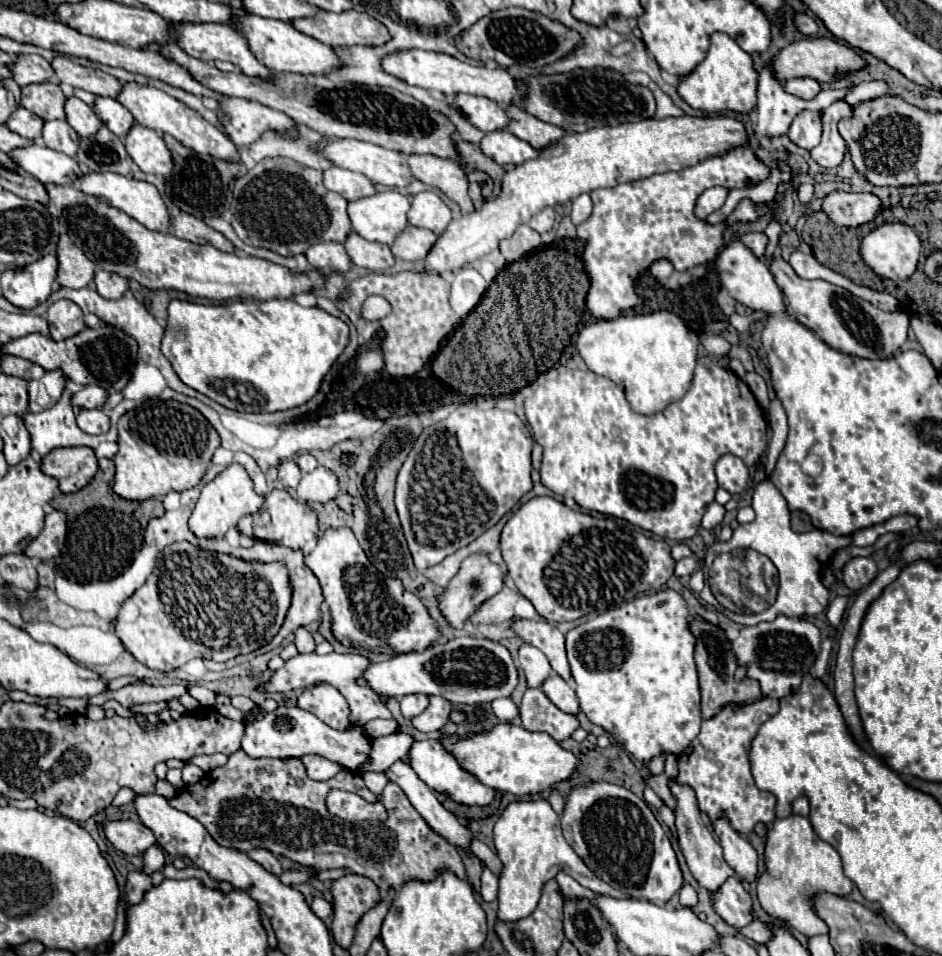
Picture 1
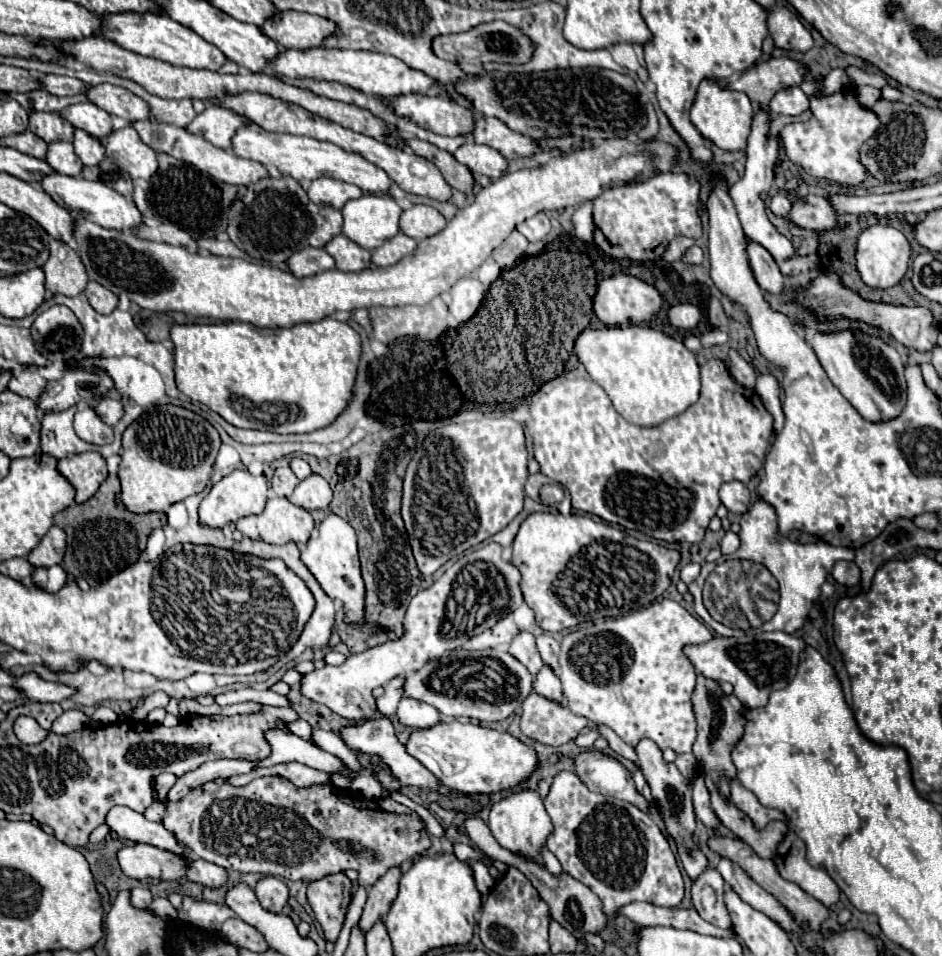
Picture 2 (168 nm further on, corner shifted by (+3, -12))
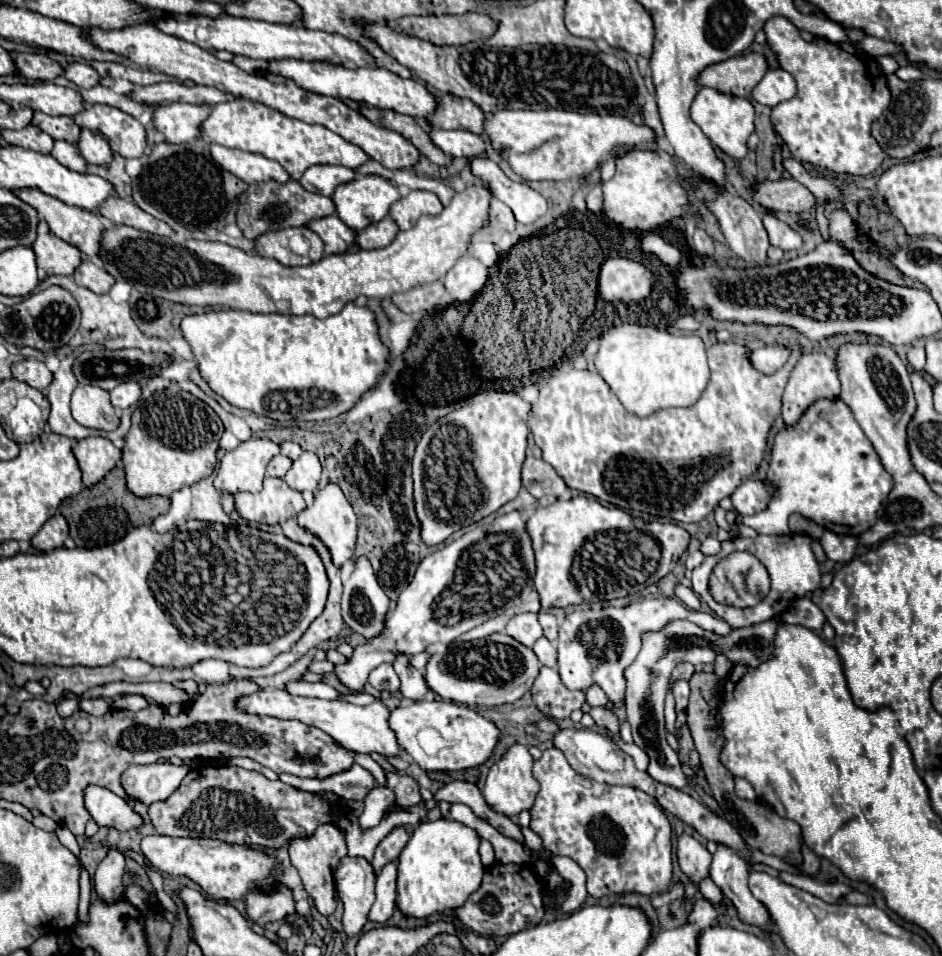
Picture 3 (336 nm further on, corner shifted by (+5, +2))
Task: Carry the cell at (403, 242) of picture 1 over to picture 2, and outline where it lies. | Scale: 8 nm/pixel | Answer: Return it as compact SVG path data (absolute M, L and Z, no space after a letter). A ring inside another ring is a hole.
M399 232L395 238L387 240L381 248L377 248L371 256L371 262L375 266L393 266L401 262L407 254L413 254L417 246L417 240L407 238L403 232Z

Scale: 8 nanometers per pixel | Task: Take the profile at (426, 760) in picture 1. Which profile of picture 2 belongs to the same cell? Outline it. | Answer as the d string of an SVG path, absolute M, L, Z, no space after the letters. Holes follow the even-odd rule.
M389 718L367 720L363 724L355 724L355 726L343 728L341 734L343 734L343 742L351 750L365 752L365 754L377 754L389 766L389 770L401 780L401 784L405 784L405 786L417 786L417 788L427 790L427 792L439 792L443 788L443 784L417 758L411 758L411 754L407 754L407 750L405 750L403 744L399 744L399 740L395 738L395 732L393 732L393 726L391 726Z

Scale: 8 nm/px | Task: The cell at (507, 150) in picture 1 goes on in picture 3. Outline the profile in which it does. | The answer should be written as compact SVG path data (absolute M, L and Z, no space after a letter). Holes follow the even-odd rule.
M433 130L429 132L429 140L433 140L433 144L441 148L445 154L455 158L473 158L485 152L483 138L465 130Z

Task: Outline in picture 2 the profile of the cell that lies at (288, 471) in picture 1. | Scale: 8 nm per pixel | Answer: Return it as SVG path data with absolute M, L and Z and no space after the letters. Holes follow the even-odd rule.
M279 466L279 468L275 470L275 474L273 474L273 480L271 480L273 494L283 496L283 498L289 498L297 484L299 484L299 480L297 480L297 476L291 472L289 466Z

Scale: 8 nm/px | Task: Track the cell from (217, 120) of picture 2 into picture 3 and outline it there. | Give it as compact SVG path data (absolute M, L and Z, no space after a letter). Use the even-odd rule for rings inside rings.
M165 104L165 106L151 106L153 128L155 132L163 134L165 142L169 144L183 144L199 134L201 122L209 116L211 106L193 106L193 104Z

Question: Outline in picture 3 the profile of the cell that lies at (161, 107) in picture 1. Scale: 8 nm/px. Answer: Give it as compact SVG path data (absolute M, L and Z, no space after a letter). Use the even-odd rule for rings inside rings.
M211 144L211 156L225 170L229 170L231 174L235 174L239 180L243 180L247 184L269 182L269 180L283 184L283 182L291 180L291 176L285 172L285 168L281 168L281 164L277 164L275 160L269 160L261 154Z

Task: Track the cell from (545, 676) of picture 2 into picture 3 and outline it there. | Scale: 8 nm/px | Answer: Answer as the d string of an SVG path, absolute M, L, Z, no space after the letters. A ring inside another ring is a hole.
M541 636L535 644L533 644L533 652L537 654L537 658L541 660L541 664L549 666L549 668L557 668L557 650L555 646L545 638Z

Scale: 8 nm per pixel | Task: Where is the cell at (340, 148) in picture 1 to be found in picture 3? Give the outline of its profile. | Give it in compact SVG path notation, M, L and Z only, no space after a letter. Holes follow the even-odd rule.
M233 100L215 104L211 114L201 122L199 138L203 138L209 144L221 144L227 148L263 154L269 160L279 162L291 174L293 180L299 180L301 174L315 164L339 164L355 170L367 160L367 154L359 146L343 140L329 128L289 118L253 100Z

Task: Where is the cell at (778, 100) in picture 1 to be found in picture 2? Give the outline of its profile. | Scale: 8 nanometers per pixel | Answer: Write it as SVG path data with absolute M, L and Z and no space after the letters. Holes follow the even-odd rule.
M761 108L755 110L753 114L753 126L751 126L751 134L749 134L749 140L747 140L747 148L745 148L745 154L747 154L747 164L745 164L745 174L743 178L739 178L729 194L731 194L731 200L733 200L733 206L739 214L739 220L741 220L741 226L745 230L745 236L763 246L773 258L777 264L781 264L783 260L791 258L795 254L795 248L793 244L781 236L773 224L769 222L767 214L765 214L765 200L767 200L767 192L769 188L773 186L773 166L775 166L775 160L777 160L777 154L779 154L779 138L777 136L769 136L769 128L771 128L771 122L773 122L773 116L771 112L765 112Z

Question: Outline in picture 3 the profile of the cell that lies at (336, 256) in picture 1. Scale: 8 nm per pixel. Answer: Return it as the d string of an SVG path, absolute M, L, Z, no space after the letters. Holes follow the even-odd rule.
M307 226L285 228L257 236L253 254L273 258L283 266L307 266L323 258L323 242Z

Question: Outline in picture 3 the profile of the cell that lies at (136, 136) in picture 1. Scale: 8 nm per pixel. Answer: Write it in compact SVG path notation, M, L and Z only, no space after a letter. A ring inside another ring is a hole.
M91 104L73 116L75 124L107 138L111 150L123 158L143 158L147 150L145 128L133 116L105 104Z

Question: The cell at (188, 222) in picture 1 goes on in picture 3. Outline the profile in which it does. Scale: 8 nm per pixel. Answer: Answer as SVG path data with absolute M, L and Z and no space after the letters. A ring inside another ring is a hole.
M111 196L109 200L105 200L105 204L101 204L101 208L97 208L97 212L101 216L105 216L107 220L111 220L113 224L125 224L125 226L137 228L141 232L151 232L151 234L161 234L161 236L173 234L173 230L165 222L149 216L137 204L121 200L117 196Z

